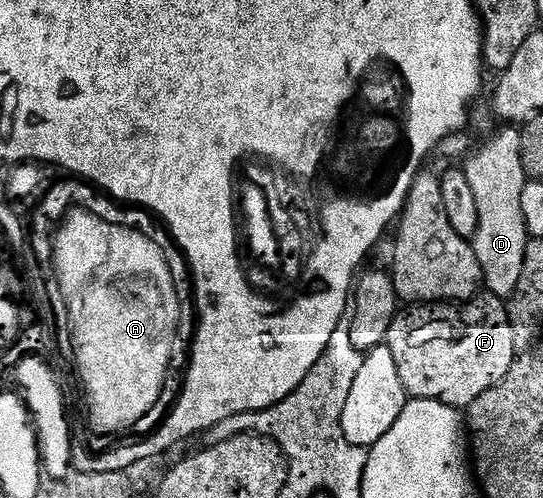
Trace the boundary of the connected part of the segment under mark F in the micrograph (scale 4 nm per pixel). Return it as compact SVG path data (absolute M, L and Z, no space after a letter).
M485 297L465 304L414 304L396 314L384 345L396 360L400 380L410 398L436 400L446 406L469 408L475 400L484 396L484 392L496 388L496 384L508 376L508 368L512 368L514 359L514 329L510 323L510 312L503 299Z

